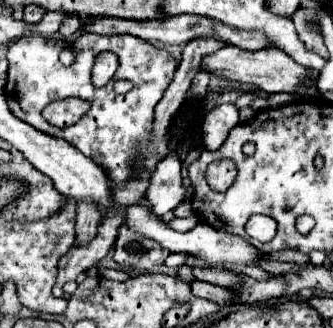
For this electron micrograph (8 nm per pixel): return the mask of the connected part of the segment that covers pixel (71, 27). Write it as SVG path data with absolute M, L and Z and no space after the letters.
M67 16L65 20L63 20L63 24L61 24L61 28L59 28L59 34L61 34L61 38L63 38L63 42L67 42L77 30L81 28L81 22L79 22L79 18L77 16Z

